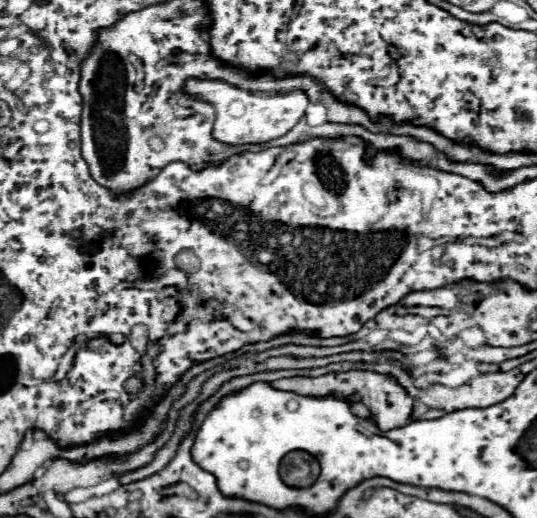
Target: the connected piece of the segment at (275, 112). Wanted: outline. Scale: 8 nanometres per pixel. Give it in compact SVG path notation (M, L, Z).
M187 80L185 90L193 94L193 98L213 102L217 110L217 120L213 126L215 140L229 144L229 146L245 146L245 144L261 144L275 140L287 134L305 114L309 100L303 92L279 94L279 96L261 96L251 94L245 90L237 90L225 82L211 82L211 80Z

